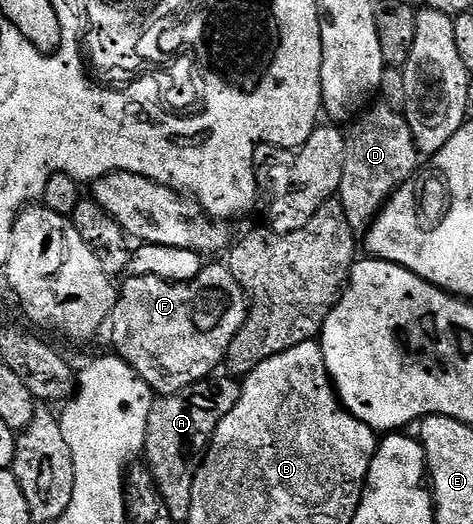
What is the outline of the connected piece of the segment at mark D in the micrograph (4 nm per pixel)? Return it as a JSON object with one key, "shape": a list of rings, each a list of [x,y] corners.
{"shape":[[[388,104],[380,105],[366,109],[345,134],[345,163],[339,197],[355,232],[368,230],[385,202],[419,169],[419,151],[404,113]]]}

